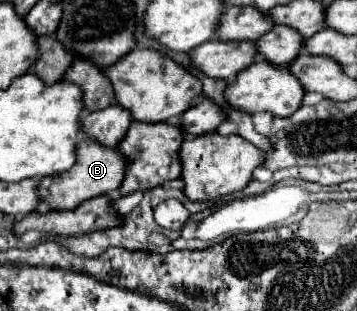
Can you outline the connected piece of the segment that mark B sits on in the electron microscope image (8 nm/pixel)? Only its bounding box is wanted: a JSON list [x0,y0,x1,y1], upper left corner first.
[39,136,127,210]

